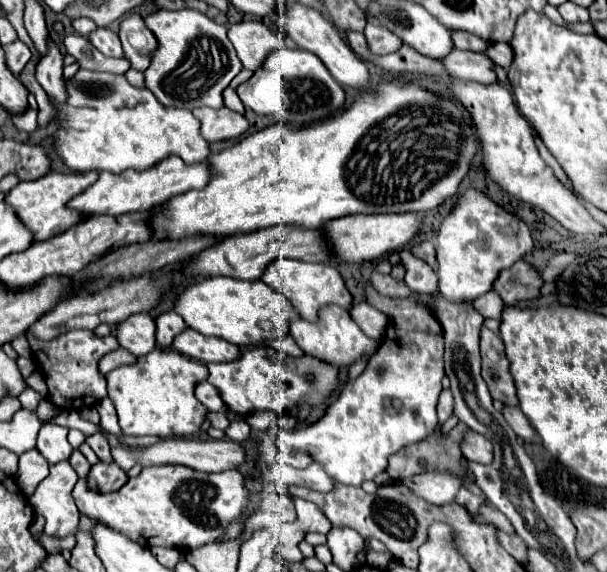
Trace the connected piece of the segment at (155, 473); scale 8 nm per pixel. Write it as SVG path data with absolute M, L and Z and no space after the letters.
M159 465L143 469L139 477L129 479L115 493L97 493L87 487L87 479L79 479L72 496L79 511L95 521L127 533L143 547L185 547L195 549L213 543L225 533L227 525L243 511L247 491L239 471L201 473L182 465Z

